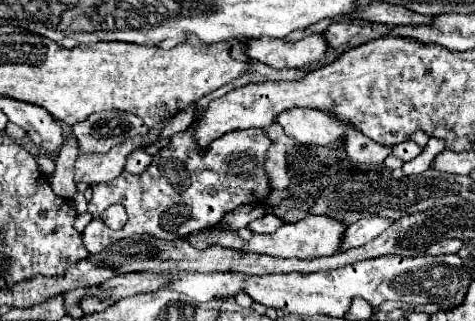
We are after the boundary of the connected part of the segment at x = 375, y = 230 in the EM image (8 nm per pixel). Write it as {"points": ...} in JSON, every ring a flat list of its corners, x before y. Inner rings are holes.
{"points":[[369,215,369,217,359,219,357,223,351,223,347,227,347,243,343,243,341,251,349,249,349,247,359,247,359,245,369,243,371,239,381,235,383,229,389,229,391,225,393,225,393,221,385,219,381,215]]}

